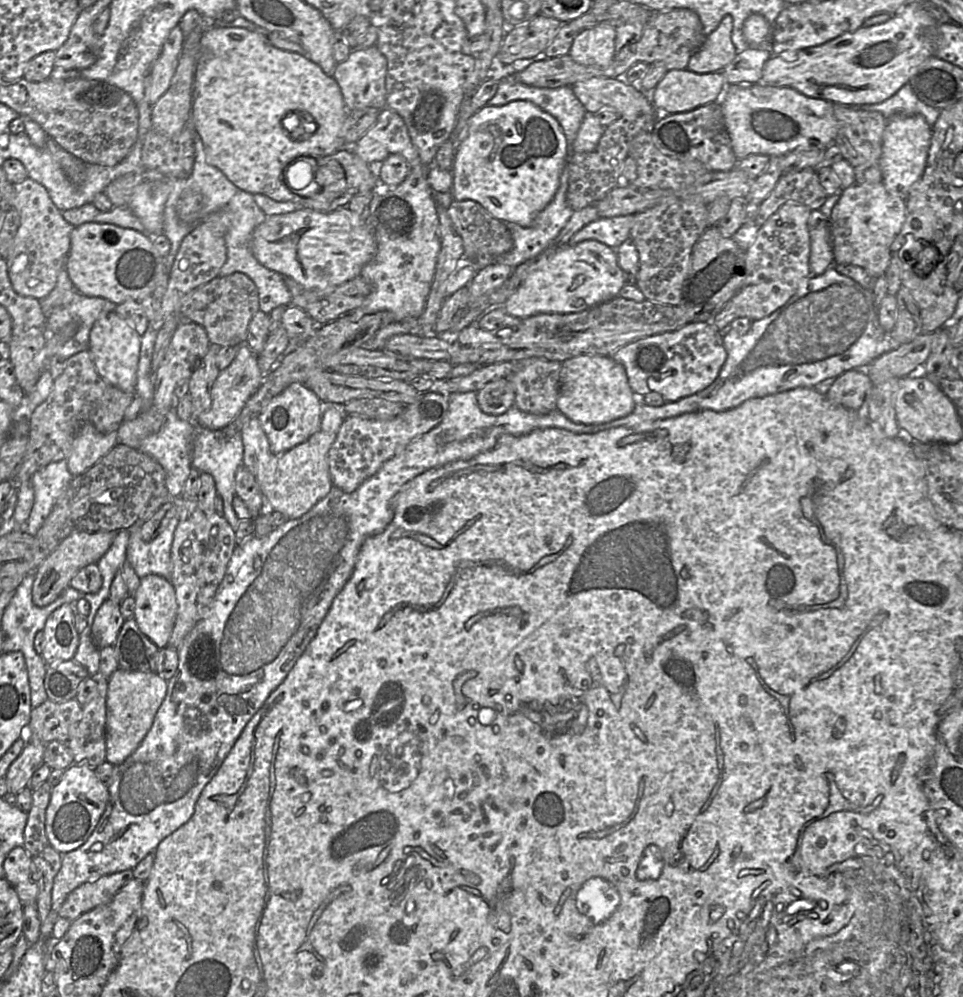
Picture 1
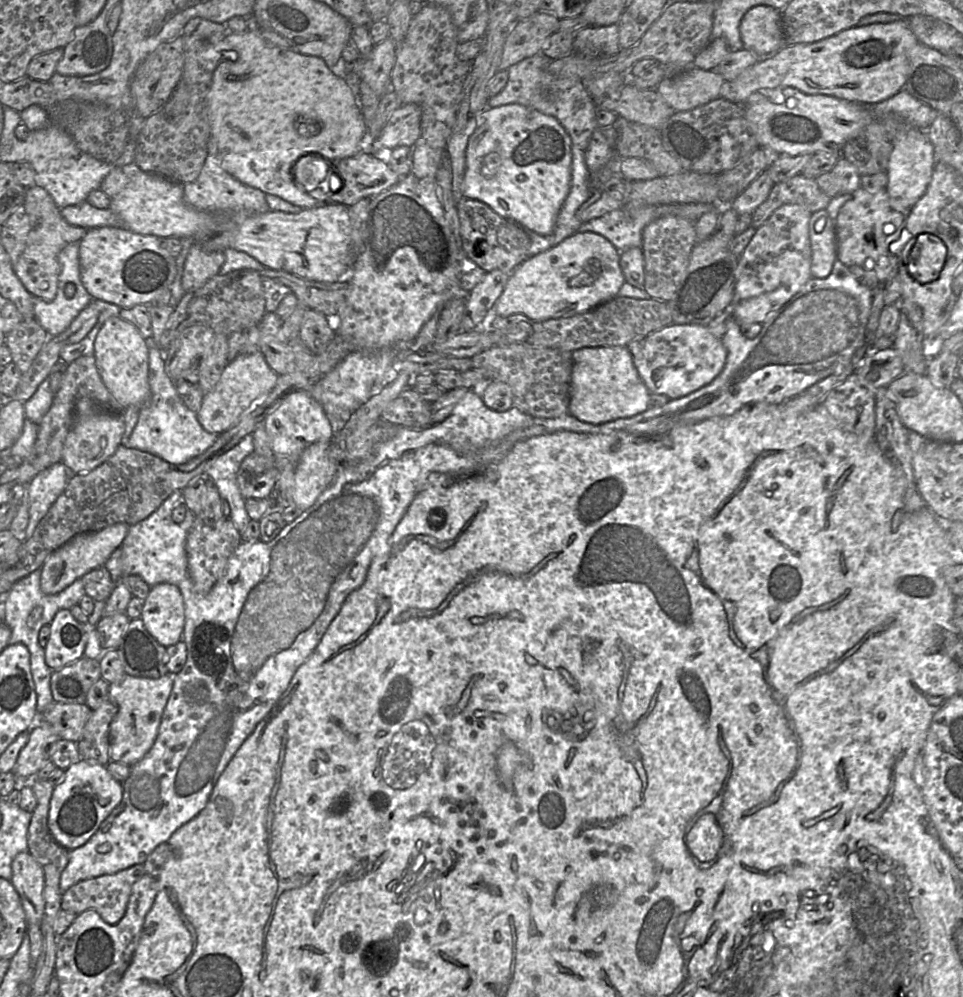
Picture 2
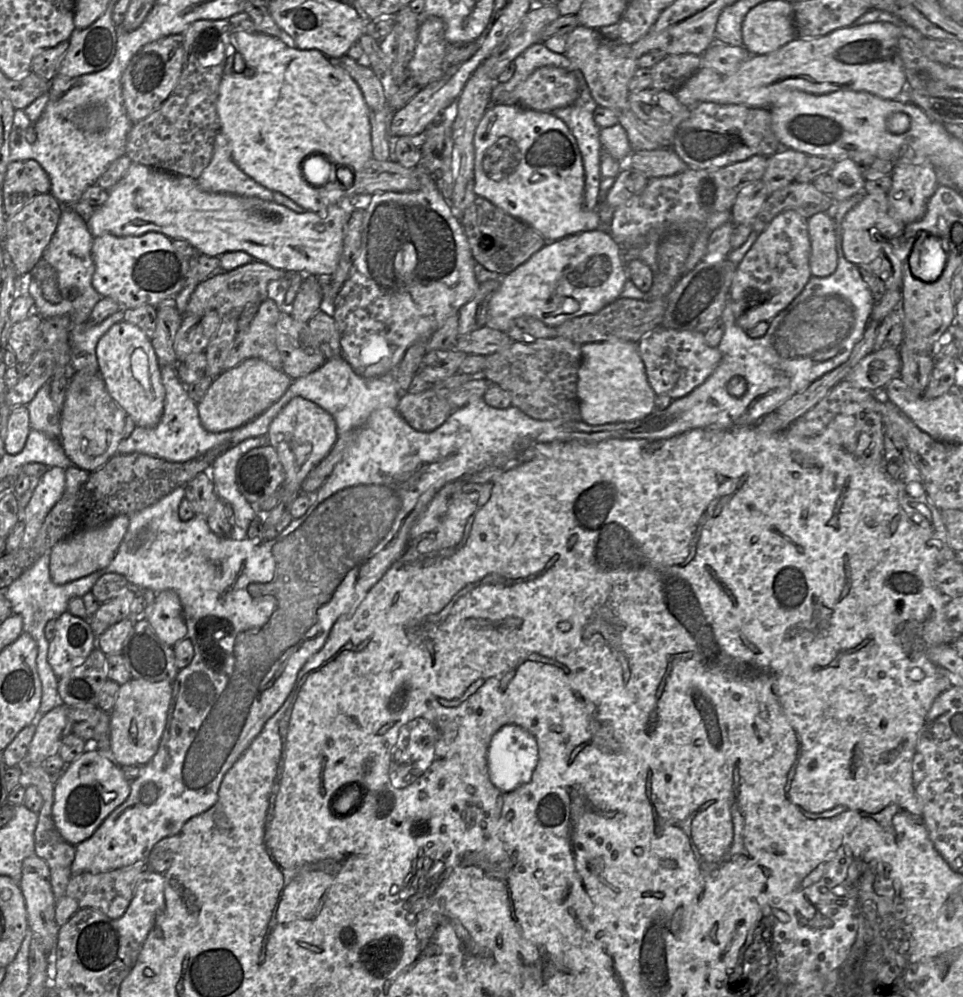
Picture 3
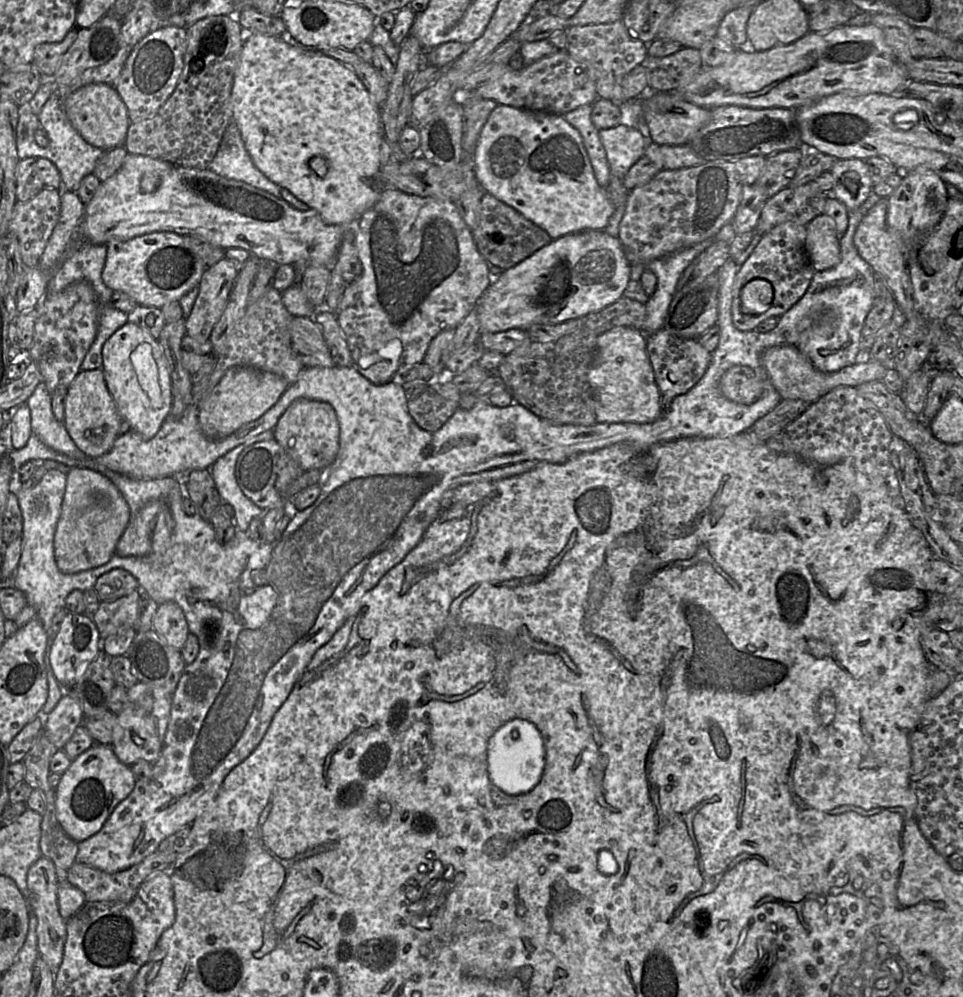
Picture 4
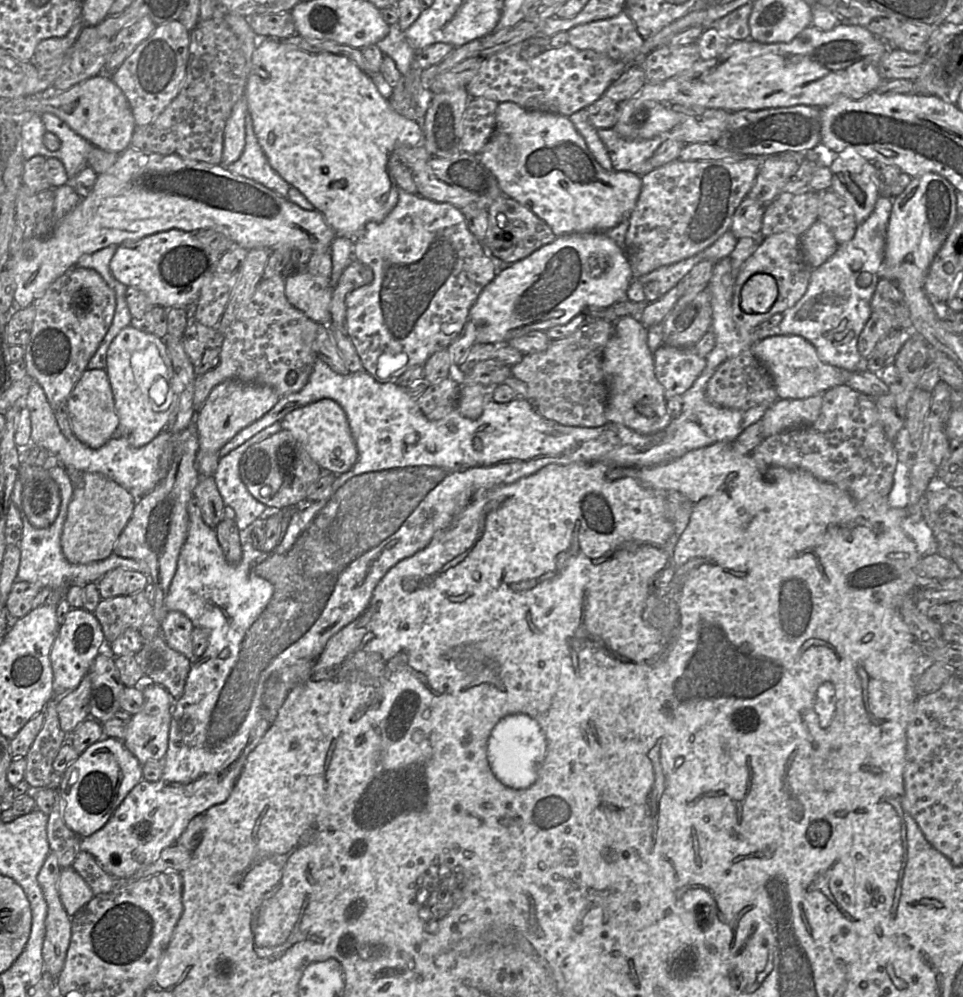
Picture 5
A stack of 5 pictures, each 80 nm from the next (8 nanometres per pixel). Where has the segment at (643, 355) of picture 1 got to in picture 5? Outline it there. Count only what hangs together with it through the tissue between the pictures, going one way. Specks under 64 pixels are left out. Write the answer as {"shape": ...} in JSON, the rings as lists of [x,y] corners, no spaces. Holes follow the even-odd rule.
{"shape":[[[664,343],[653,353],[653,360],[654,373],[664,389],[666,400],[676,395],[682,396],[706,367],[705,357],[699,356],[692,347],[677,348]]]}

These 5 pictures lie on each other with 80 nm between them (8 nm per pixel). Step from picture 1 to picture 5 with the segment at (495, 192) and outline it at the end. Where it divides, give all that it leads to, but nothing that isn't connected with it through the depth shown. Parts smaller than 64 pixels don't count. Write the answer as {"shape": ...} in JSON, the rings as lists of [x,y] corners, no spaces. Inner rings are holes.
{"shape":[[[501,102],[490,140],[479,154],[481,162],[495,175],[502,195],[510,197],[544,220],[559,237],[573,233],[605,232],[628,219],[642,189],[642,177],[628,171],[607,171],[595,159],[569,117],[525,109]]]}

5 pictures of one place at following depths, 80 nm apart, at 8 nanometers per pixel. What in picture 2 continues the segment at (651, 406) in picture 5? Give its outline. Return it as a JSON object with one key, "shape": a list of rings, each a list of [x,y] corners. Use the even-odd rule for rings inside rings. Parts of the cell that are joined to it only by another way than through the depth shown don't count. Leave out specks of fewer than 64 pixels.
{"shape":[[[626,346],[584,347],[573,351],[573,367],[570,382],[568,414],[590,424],[606,423],[618,418],[627,418],[644,412],[649,405],[650,392],[633,363]]]}

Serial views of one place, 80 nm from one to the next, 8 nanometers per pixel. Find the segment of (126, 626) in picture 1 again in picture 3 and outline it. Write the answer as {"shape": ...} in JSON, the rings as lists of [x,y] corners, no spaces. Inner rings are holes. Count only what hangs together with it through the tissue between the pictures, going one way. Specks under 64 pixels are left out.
{"shape":[[[147,619],[134,622],[121,654],[132,679],[169,681],[173,688],[179,672],[173,648],[158,638]]]}

